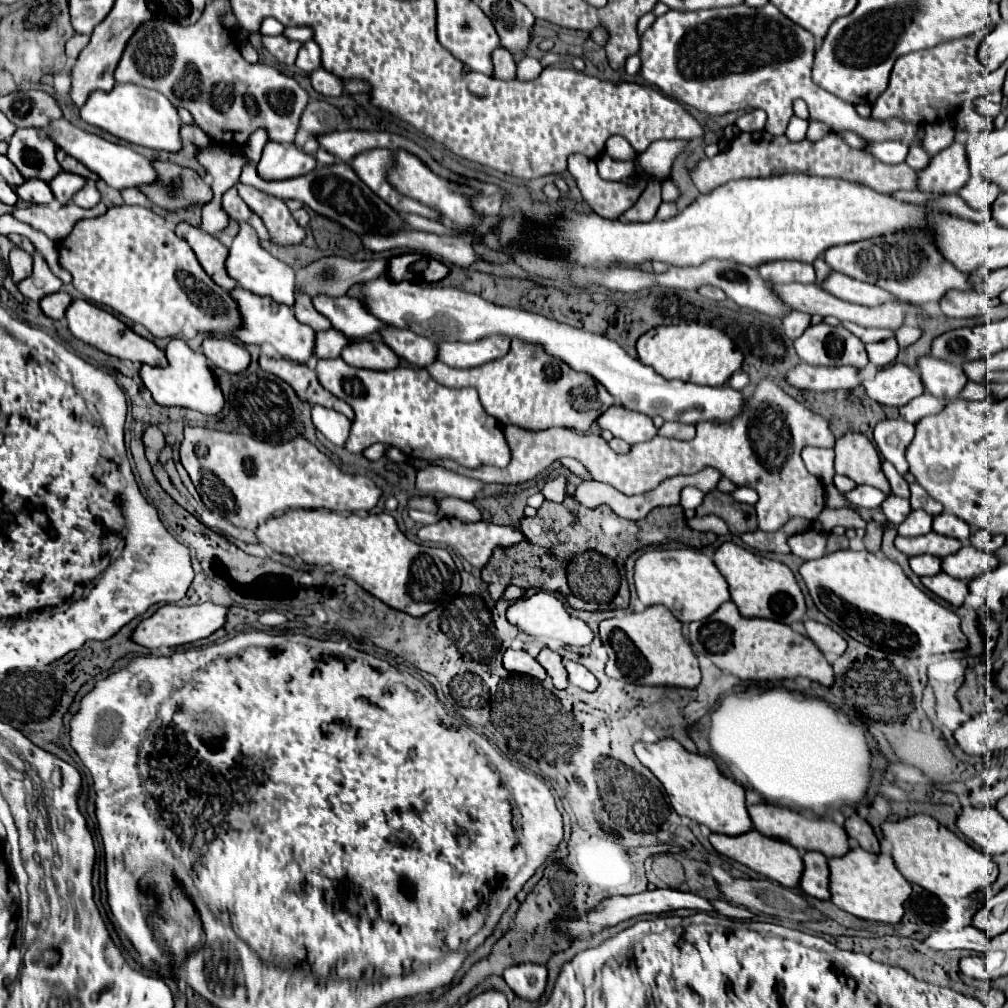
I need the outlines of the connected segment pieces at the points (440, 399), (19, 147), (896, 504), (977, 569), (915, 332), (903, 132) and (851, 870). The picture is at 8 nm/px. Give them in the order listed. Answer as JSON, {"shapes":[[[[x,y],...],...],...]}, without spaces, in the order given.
{"shapes":[[[[341,358],[319,360],[315,372],[325,390],[355,410],[355,422],[345,444],[349,452],[357,452],[357,442],[365,446],[385,442],[401,452],[411,452],[415,458],[449,458],[465,468],[505,468],[511,460],[503,426],[483,410],[475,388],[441,386],[425,368],[397,366],[387,372],[377,372],[353,368]]],[[[17,128],[9,140],[7,158],[23,174],[23,178],[49,182],[61,172],[55,158],[55,146],[43,128]]],[[[889,494],[887,500],[881,504],[881,510],[883,510],[885,518],[887,518],[891,524],[899,526],[899,524],[907,518],[907,514],[911,512],[911,506],[909,506],[909,500],[899,498],[899,496],[895,496],[895,494]]],[[[967,544],[959,552],[943,558],[943,572],[959,580],[971,580],[977,578],[977,574],[985,574],[993,570],[997,564],[999,560],[993,554]]],[[[901,326],[897,332],[895,332],[895,338],[897,338],[897,342],[899,342],[899,346],[911,346],[911,344],[915,344],[919,338],[921,338],[921,334],[923,334],[923,330],[919,328],[919,326]]],[[[773,4],[759,8],[729,6],[713,10],[677,12],[671,10],[659,16],[655,24],[641,36],[641,78],[655,84],[667,96],[675,96],[683,104],[689,104],[709,116],[721,116],[733,110],[761,108],[769,116],[767,132],[781,136],[793,116],[793,102],[805,100],[811,120],[827,124],[835,132],[851,130],[861,138],[873,140],[899,140],[905,146],[917,144],[917,132],[921,124],[903,120],[877,122],[873,118],[861,118],[853,104],[821,90],[811,82],[811,68],[815,56],[815,38],[805,28],[781,14]]],[[[853,848],[841,858],[829,860],[831,870],[831,902],[841,910],[871,922],[897,924],[905,914],[905,902],[911,896],[911,884],[897,870],[889,854],[873,854],[863,848]]]]}

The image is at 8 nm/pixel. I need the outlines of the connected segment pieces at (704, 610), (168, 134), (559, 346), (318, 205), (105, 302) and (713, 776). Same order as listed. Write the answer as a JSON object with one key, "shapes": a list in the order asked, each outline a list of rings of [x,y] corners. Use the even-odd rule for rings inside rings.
{"shapes":[[[[691,548],[645,552],[635,564],[635,588],[639,600],[645,606],[661,604],[669,608],[675,614],[675,618],[683,624],[713,614],[723,602],[731,598],[727,580],[717,570],[713,560]]],[[[115,84],[111,92],[93,92],[85,106],[81,108],[81,118],[87,124],[93,124],[125,142],[165,150],[179,152],[181,144],[181,118],[177,108],[157,90],[149,90],[137,84]]],[[[387,276],[369,280],[365,284],[361,284],[361,296],[365,302],[365,308],[373,312],[373,316],[381,318],[381,322],[397,326],[397,328],[407,328],[413,330],[415,334],[421,334],[425,338],[433,338],[433,342],[475,342],[481,340],[485,336],[493,336],[493,334],[505,334],[511,338],[521,338],[527,342],[535,342],[541,344],[549,354],[561,358],[563,362],[567,362],[573,370],[577,372],[587,372],[589,376],[593,376],[597,382],[601,382],[609,394],[625,408],[629,410],[637,410],[643,412],[647,416],[663,416],[665,420],[677,420],[677,422],[685,422],[685,424],[697,424],[699,420],[729,420],[737,414],[741,414],[743,404],[745,404],[745,394],[733,388],[711,388],[711,386],[699,386],[699,384],[689,384],[689,382],[681,382],[681,380],[665,380],[663,376],[659,376],[651,366],[641,364],[641,360],[631,358],[617,342],[599,336],[599,334],[591,334],[567,324],[561,324],[557,320],[549,320],[545,316],[533,314],[533,312],[525,312],[519,308],[505,308],[505,306],[497,306],[491,304],[487,300],[483,300],[477,294],[469,294],[463,290],[455,290],[455,288],[441,288],[441,286],[433,286],[433,284],[417,284],[417,282],[393,282]]],[[[251,162],[243,168],[241,182],[249,184],[249,186],[257,186],[259,190],[265,190],[267,194],[273,194],[281,200],[289,200],[289,198],[301,200],[311,210],[341,222],[343,226],[347,226],[349,230],[353,230],[359,236],[363,236],[363,234],[391,234],[391,232],[397,232],[403,228],[403,220],[399,218],[399,214],[395,210],[391,210],[377,194],[373,194],[369,190],[347,162],[331,164],[331,166],[327,166],[327,170],[325,170],[325,166],[317,166],[309,174],[281,180],[281,182],[261,180],[257,174],[257,164]]],[[[113,206],[99,218],[79,220],[69,238],[59,242],[59,260],[61,266],[71,272],[73,286],[83,298],[143,324],[157,338],[177,336],[185,324],[191,324],[199,332],[231,332],[241,326],[237,304],[229,292],[205,276],[205,270],[201,270],[201,264],[197,262],[193,250],[189,250],[189,244],[177,238],[167,222],[149,208]]],[[[665,738],[655,744],[637,742],[633,746],[639,762],[647,766],[663,784],[671,806],[679,816],[687,816],[697,824],[707,826],[711,832],[739,836],[753,828],[745,808],[745,788],[723,776],[713,758],[687,752],[677,740]]]]}

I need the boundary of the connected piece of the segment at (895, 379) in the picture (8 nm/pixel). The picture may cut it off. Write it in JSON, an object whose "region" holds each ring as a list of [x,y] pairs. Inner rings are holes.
{"region":[[[893,364],[887,368],[881,368],[871,380],[863,382],[867,396],[881,406],[905,406],[913,398],[923,394],[923,382],[919,374],[905,366],[905,364]]]}

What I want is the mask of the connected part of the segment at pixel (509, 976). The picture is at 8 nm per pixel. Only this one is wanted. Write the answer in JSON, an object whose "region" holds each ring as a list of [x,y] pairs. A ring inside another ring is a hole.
{"region":[[[517,964],[503,974],[509,988],[523,1000],[539,1000],[547,982],[547,968],[541,964]]]}

